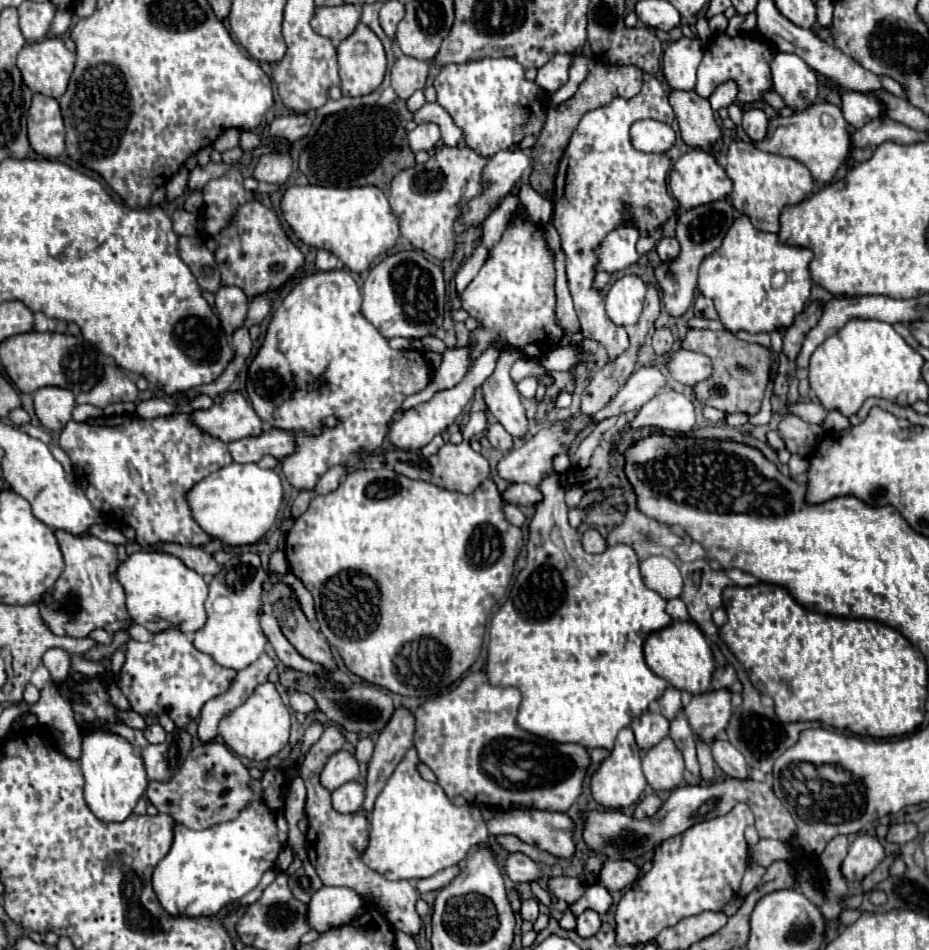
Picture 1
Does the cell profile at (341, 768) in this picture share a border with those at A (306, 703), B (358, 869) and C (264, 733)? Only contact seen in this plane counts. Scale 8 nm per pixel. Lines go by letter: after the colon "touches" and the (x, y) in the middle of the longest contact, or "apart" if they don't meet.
A: apart
B: touches (323, 768)
C: apart

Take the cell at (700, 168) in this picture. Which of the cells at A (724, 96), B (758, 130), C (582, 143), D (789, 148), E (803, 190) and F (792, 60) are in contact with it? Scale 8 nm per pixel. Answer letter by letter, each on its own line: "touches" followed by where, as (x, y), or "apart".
A: apart
B: apart
C: touches (668, 188)
D: apart
E: touches (728, 176)
F: apart

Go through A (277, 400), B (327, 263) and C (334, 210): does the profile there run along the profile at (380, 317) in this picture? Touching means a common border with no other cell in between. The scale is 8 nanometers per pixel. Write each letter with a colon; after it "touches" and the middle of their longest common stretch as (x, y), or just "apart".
A: touches (374, 326)
B: apart
C: touches (377, 260)

